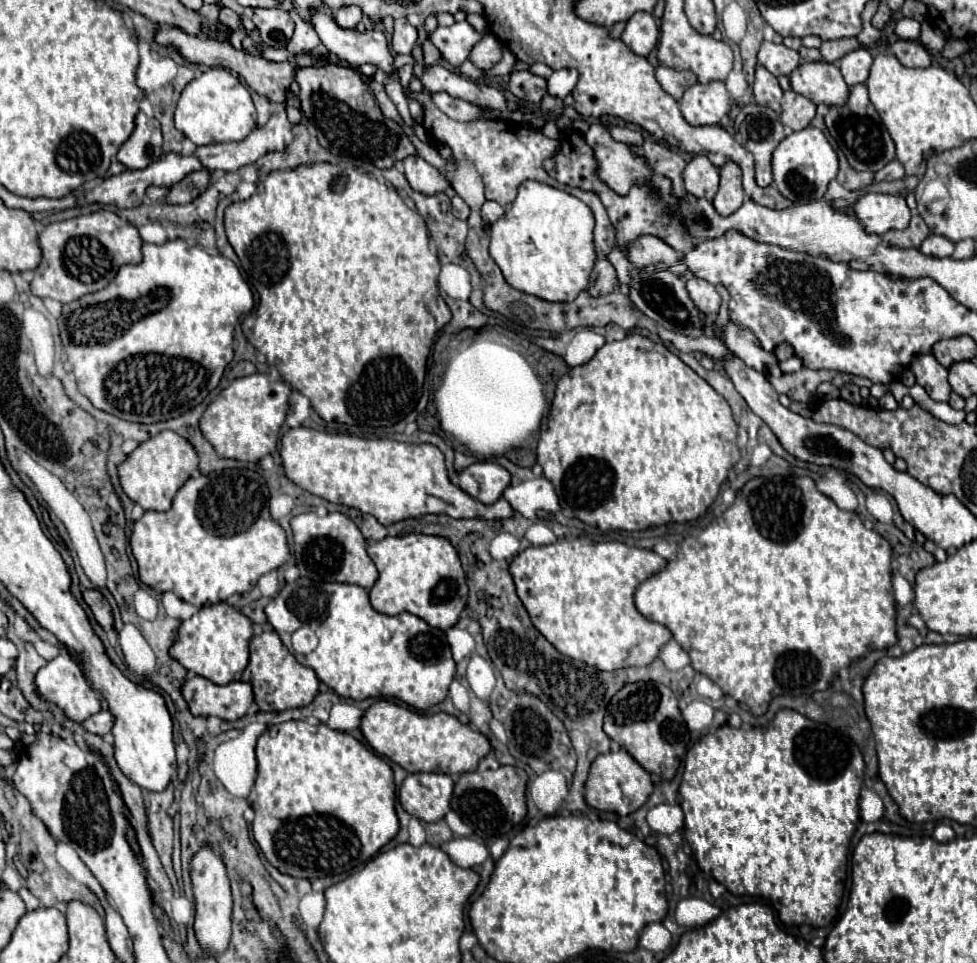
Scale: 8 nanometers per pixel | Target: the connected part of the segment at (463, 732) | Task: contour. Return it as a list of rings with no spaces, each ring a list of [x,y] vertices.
[[[378,700],[364,712],[360,730],[380,756],[400,764],[406,772],[442,772],[448,776],[464,774],[476,770],[478,762],[490,752],[490,742],[480,732],[460,724],[458,718],[444,712],[426,716],[388,700]]]

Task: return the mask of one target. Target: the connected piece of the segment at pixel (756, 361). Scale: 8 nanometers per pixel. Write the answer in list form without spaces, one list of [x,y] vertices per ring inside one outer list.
[[[728,324],[720,334],[724,334],[724,342],[726,346],[736,354],[740,356],[748,366],[764,372],[766,364],[772,364],[774,362],[774,356],[764,352],[760,342],[756,340],[756,336],[748,330],[742,330],[738,328],[736,324]]]

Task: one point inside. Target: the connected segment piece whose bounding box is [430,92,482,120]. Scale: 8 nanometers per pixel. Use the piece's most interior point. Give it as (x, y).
(458, 109)

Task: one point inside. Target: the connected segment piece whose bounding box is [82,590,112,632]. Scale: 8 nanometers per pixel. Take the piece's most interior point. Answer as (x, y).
(98, 604)

